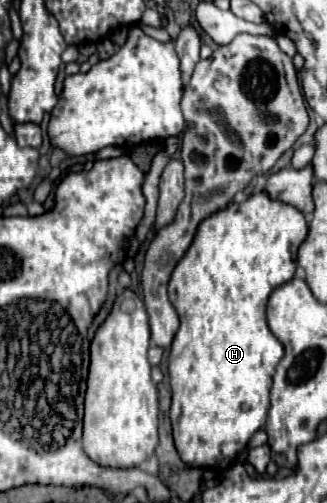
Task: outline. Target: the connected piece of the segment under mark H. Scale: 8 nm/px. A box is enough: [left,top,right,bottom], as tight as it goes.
[168,192,308,472]

